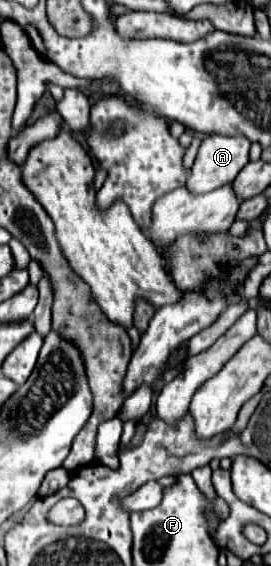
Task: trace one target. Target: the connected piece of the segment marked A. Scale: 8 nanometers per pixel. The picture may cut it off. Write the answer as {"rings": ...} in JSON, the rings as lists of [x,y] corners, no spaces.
{"rings":[[[204,136],[194,166],[188,174],[186,188],[190,188],[192,194],[206,194],[218,186],[232,184],[238,172],[248,164],[248,150],[250,140],[246,136]]]}

